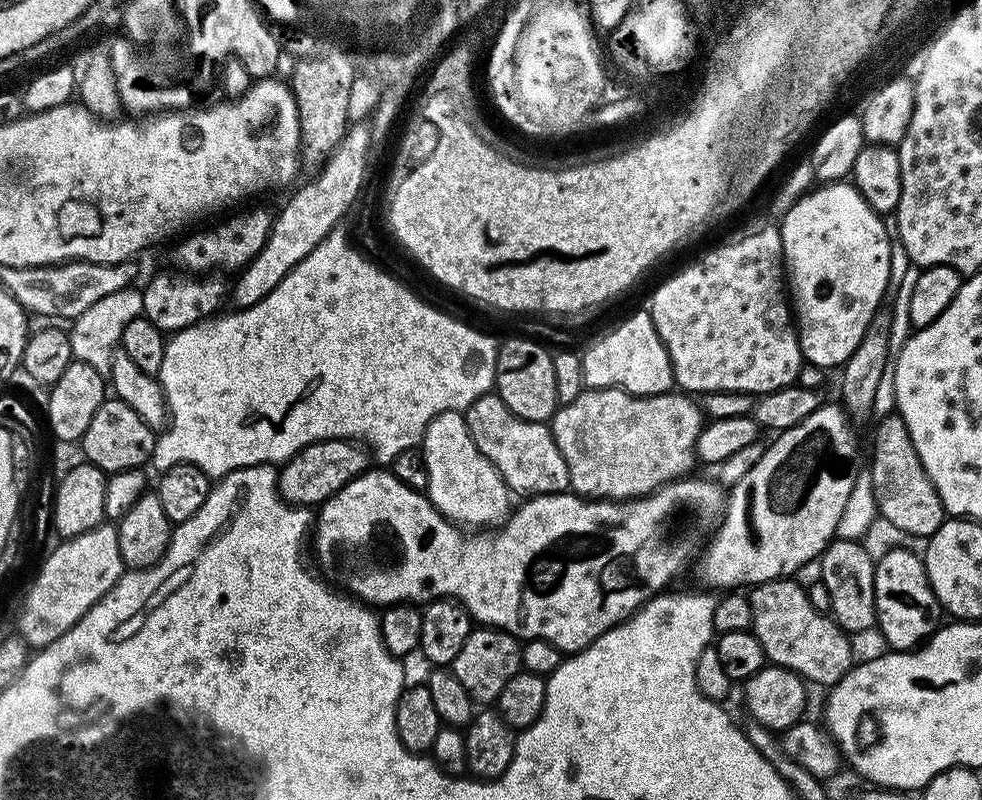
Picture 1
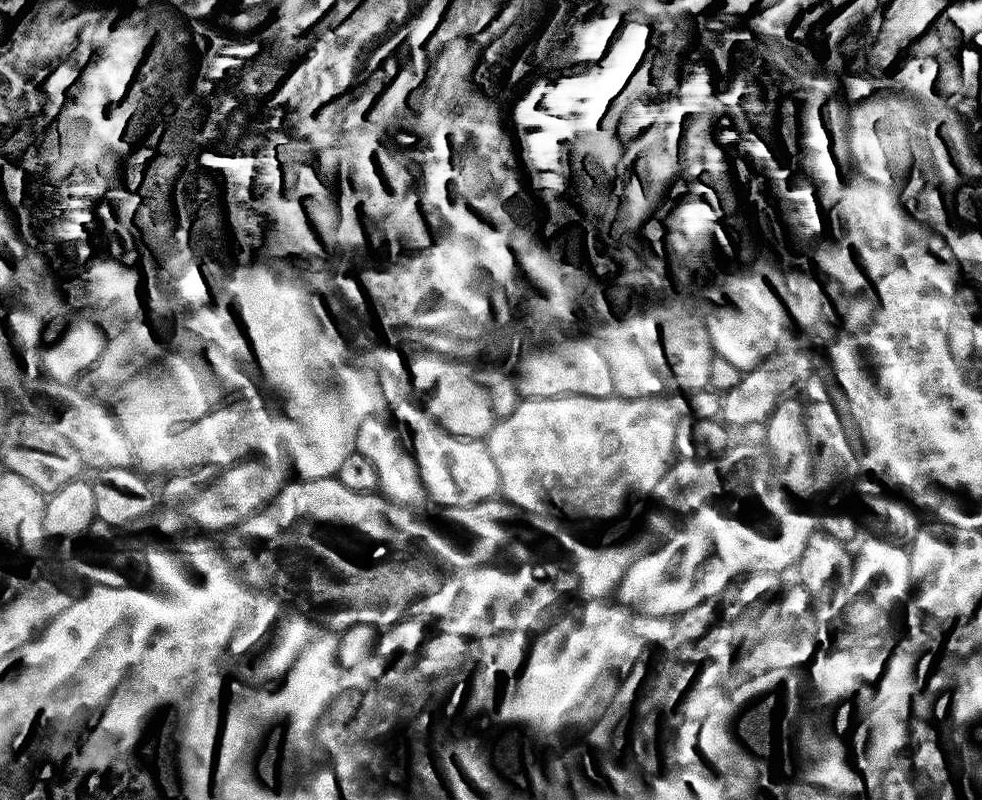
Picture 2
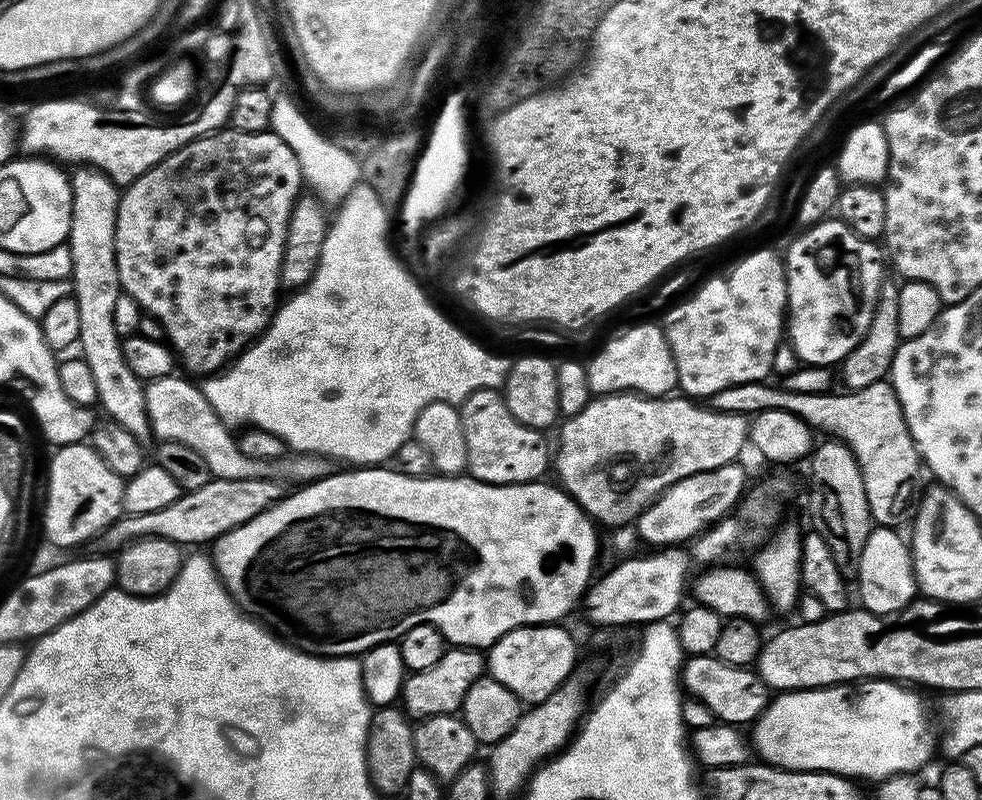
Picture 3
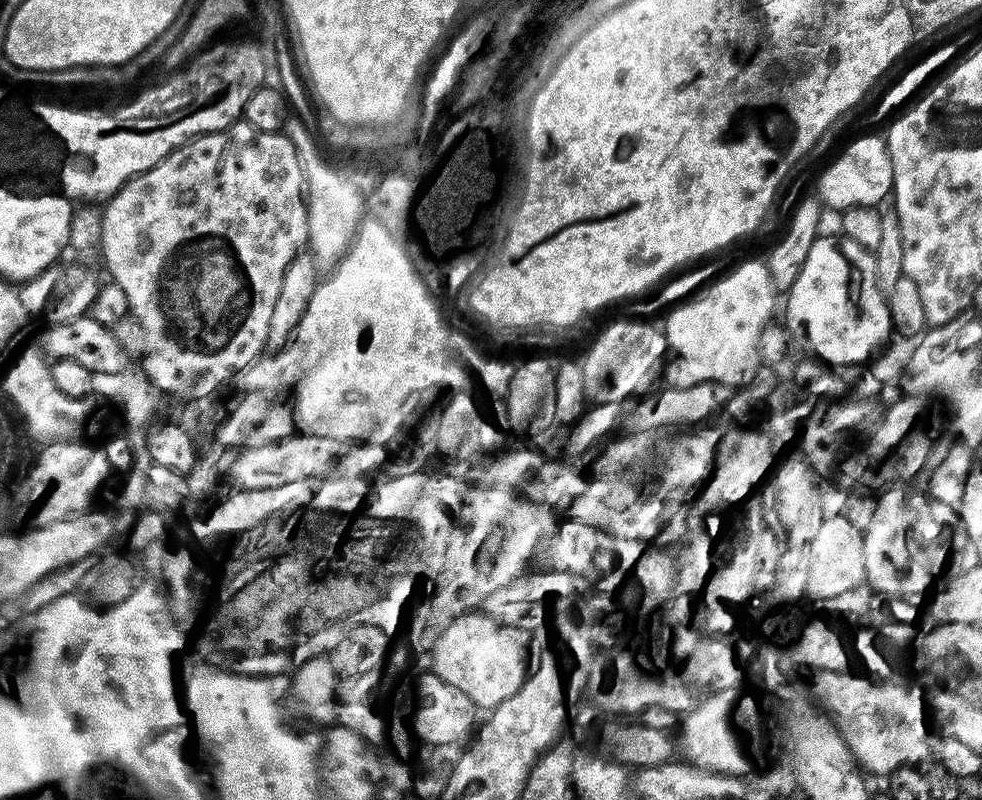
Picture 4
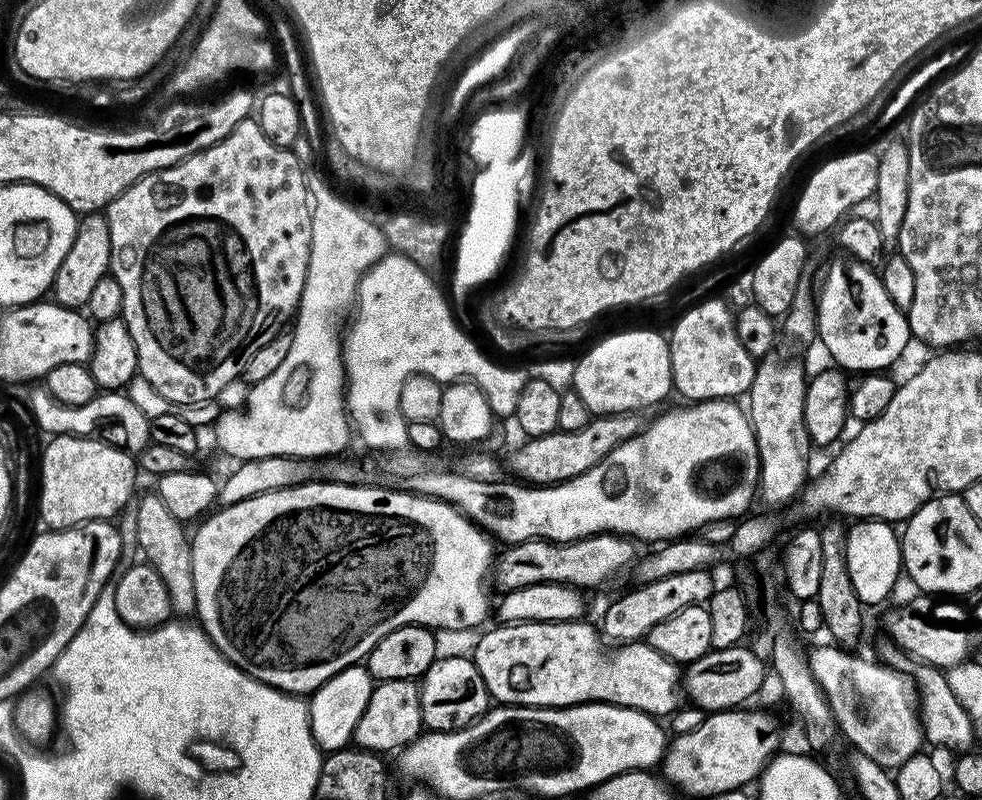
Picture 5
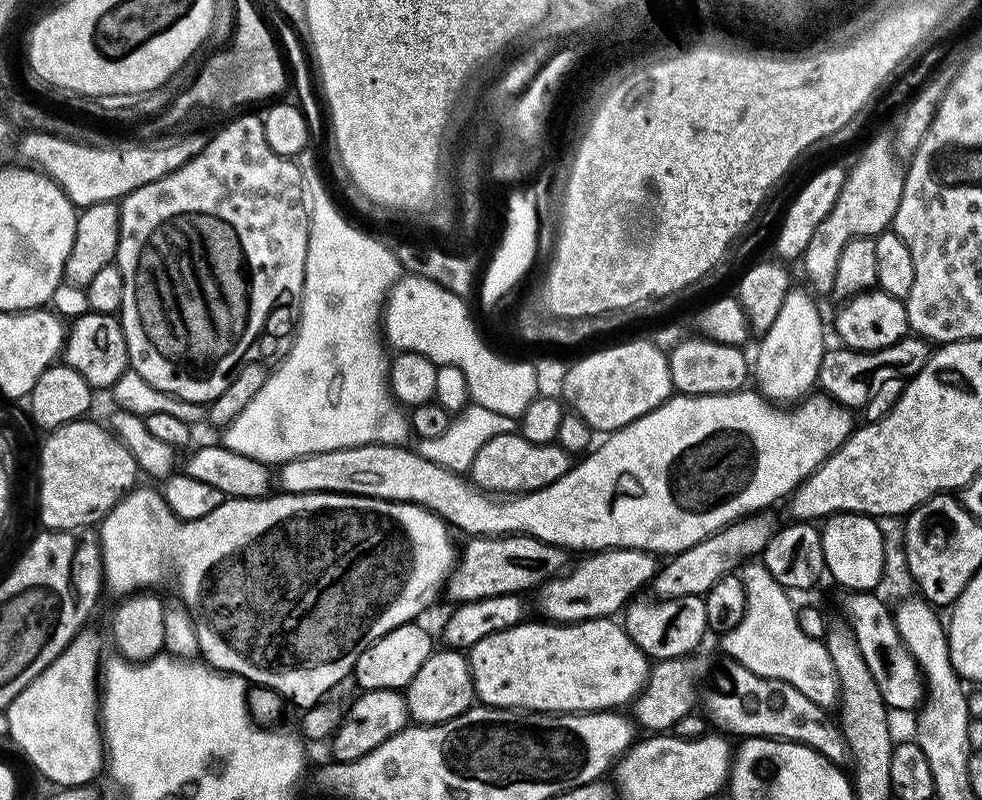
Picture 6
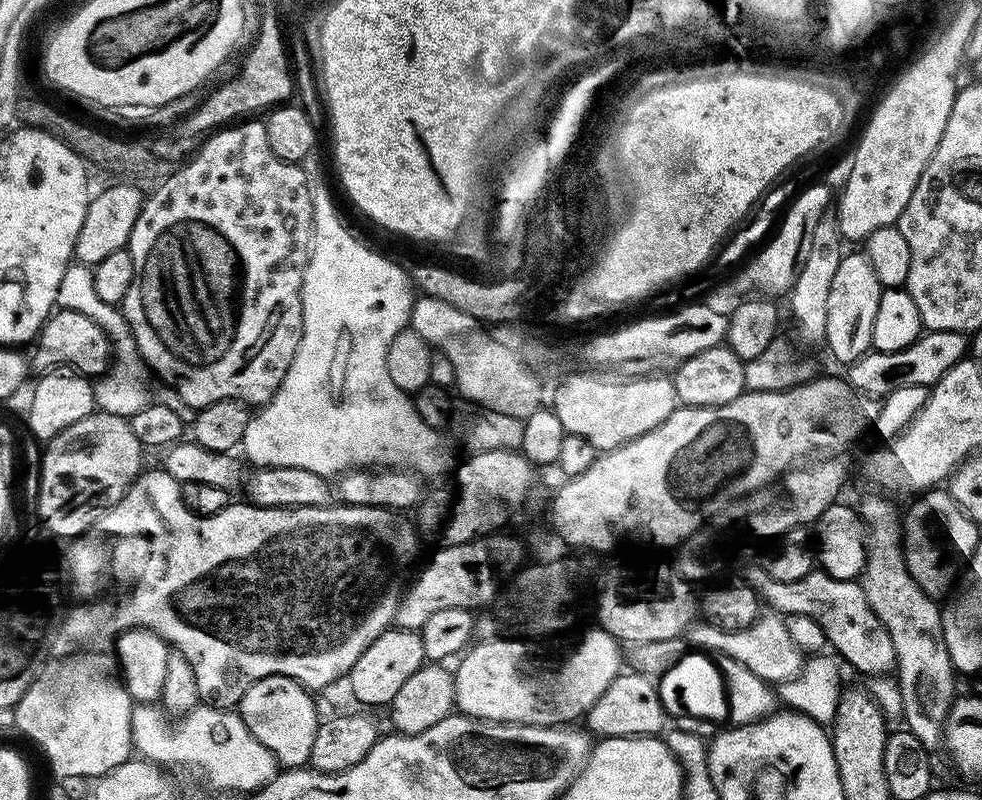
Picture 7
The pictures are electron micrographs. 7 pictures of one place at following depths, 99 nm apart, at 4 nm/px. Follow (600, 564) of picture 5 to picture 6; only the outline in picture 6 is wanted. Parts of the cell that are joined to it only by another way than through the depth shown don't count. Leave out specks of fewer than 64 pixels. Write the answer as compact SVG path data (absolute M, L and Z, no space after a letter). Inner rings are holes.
M473 536L467 541L465 548L461 547L458 552L458 559L448 576L446 585L446 596L449 601L457 605L494 598L498 595L524 594L527 588L535 589L553 577L559 577L565 571L569 553L565 549L544 544L533 536Z

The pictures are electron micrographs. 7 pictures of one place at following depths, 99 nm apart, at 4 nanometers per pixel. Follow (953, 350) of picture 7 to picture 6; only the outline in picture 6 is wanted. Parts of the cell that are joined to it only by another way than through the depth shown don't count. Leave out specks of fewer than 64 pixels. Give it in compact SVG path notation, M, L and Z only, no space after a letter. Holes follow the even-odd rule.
M907 334L900 341L885 349L878 349L876 352L856 351L845 346L829 347L821 362L818 388L829 399L840 404L849 410L862 410L878 394L878 390L884 383L890 382L890 378L898 378L902 381L909 381L926 366L930 355L929 341L923 336Z

